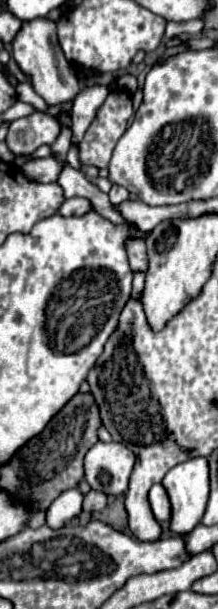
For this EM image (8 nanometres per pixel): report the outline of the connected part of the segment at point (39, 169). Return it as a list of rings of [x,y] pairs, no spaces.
[[[27,157],[25,163],[21,165],[21,171],[23,171],[23,175],[25,175],[29,181],[53,183],[53,181],[57,181],[57,177],[59,177],[61,163],[55,161],[53,157],[45,157],[45,159]]]

